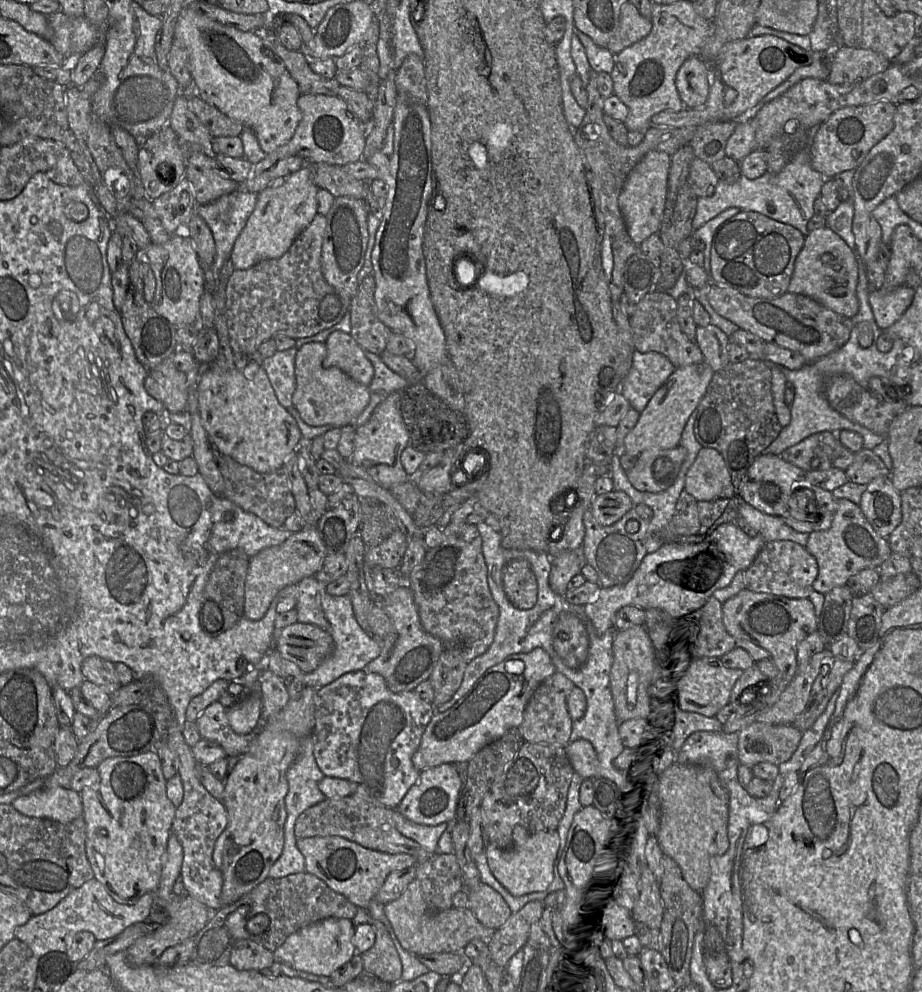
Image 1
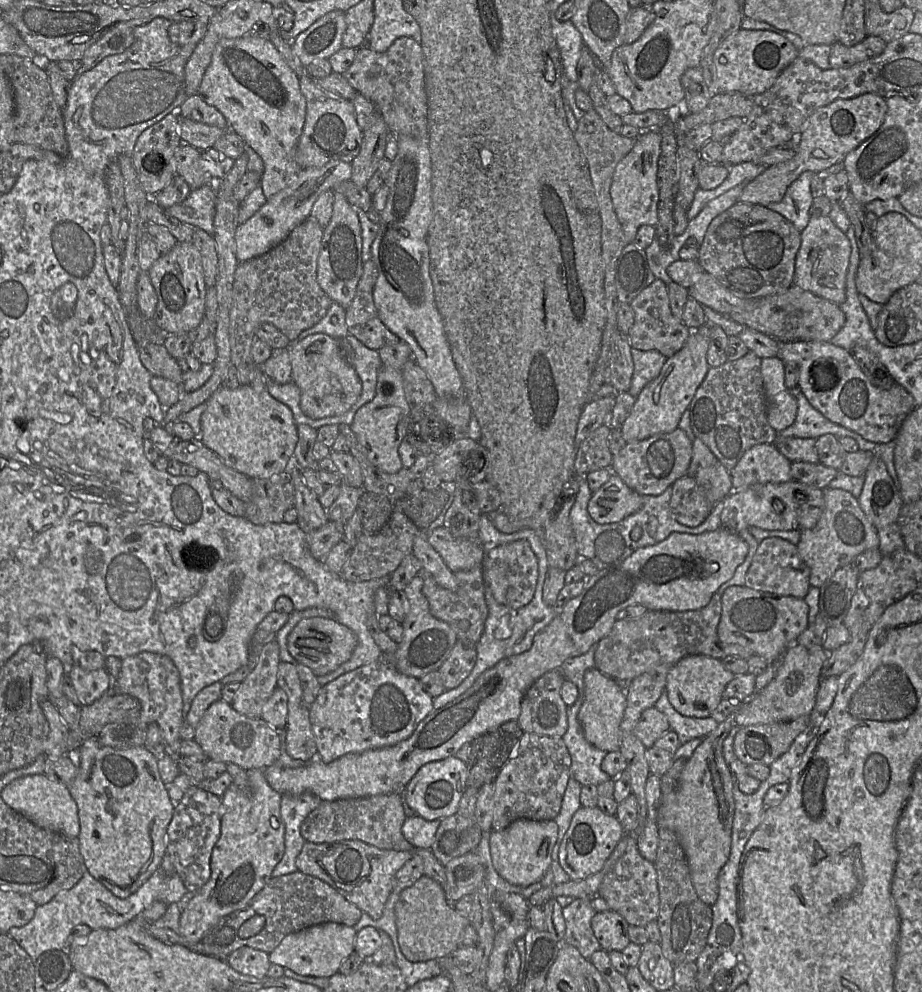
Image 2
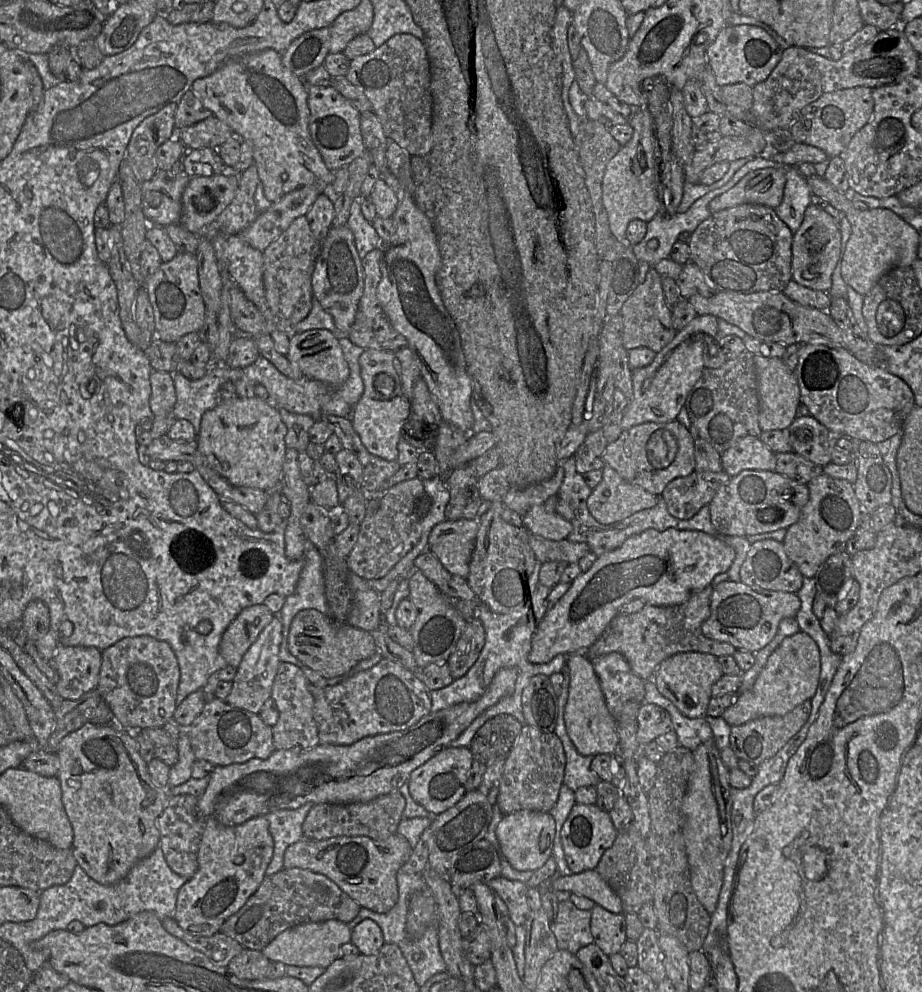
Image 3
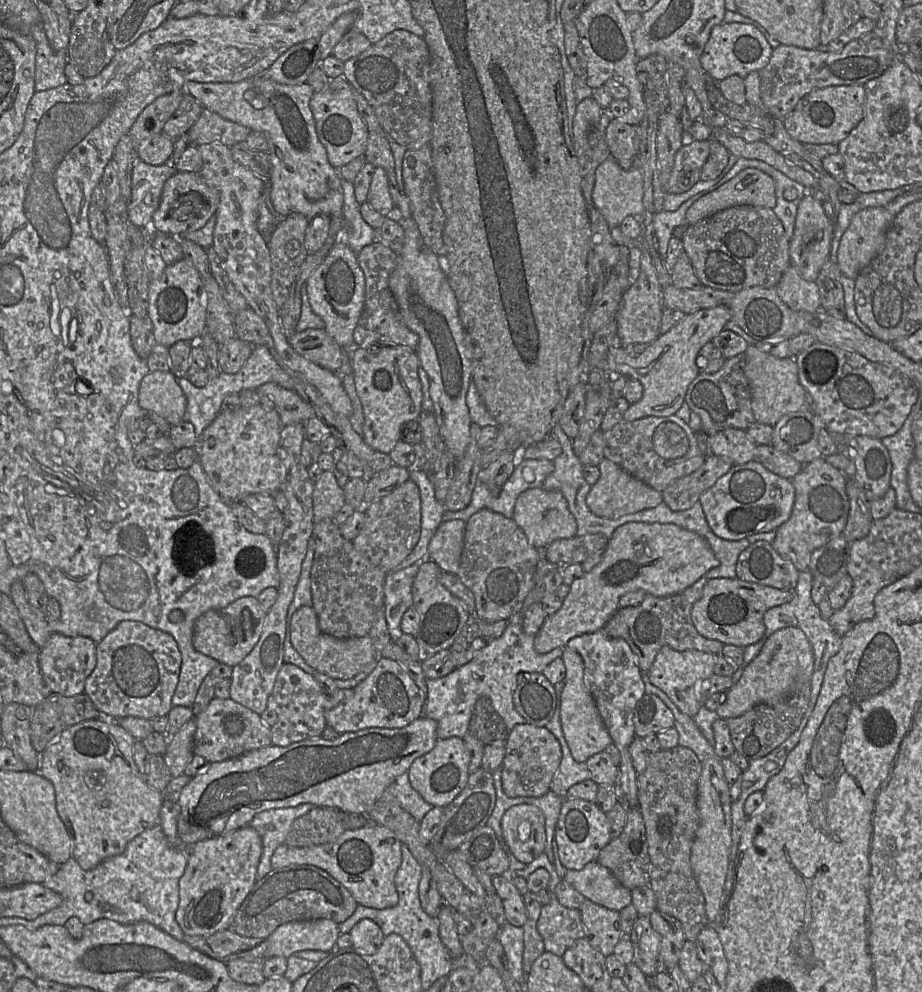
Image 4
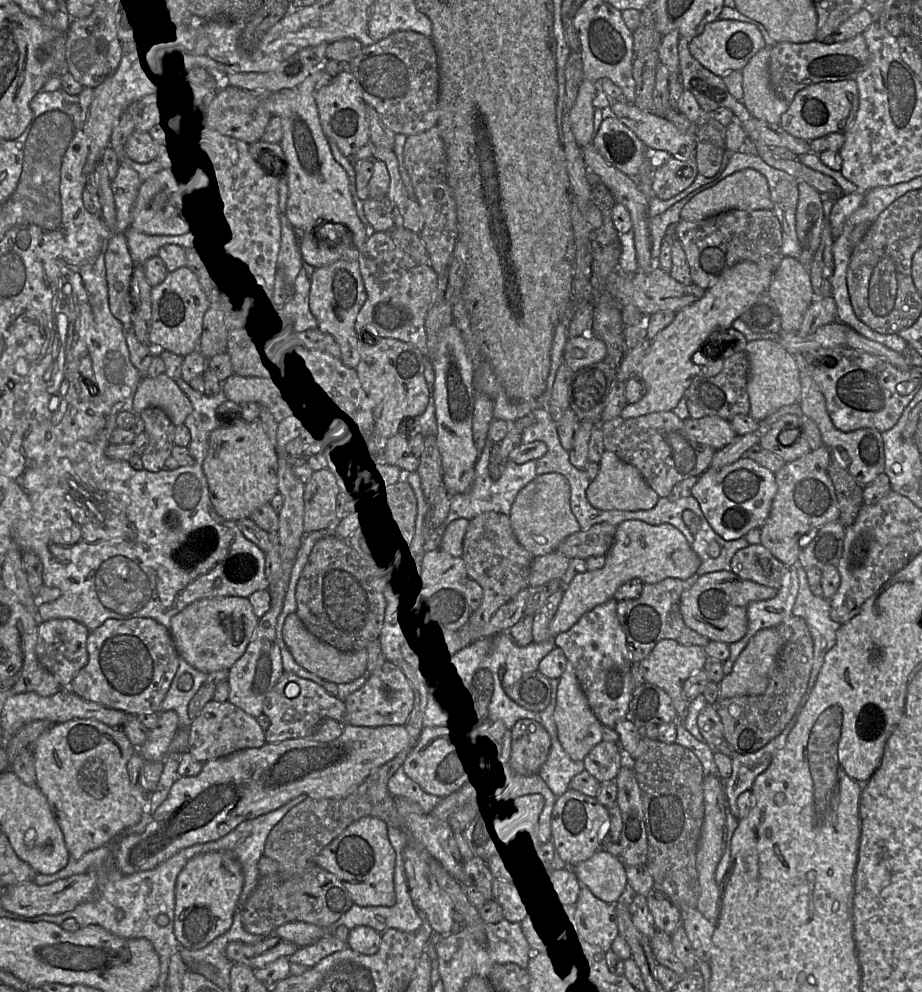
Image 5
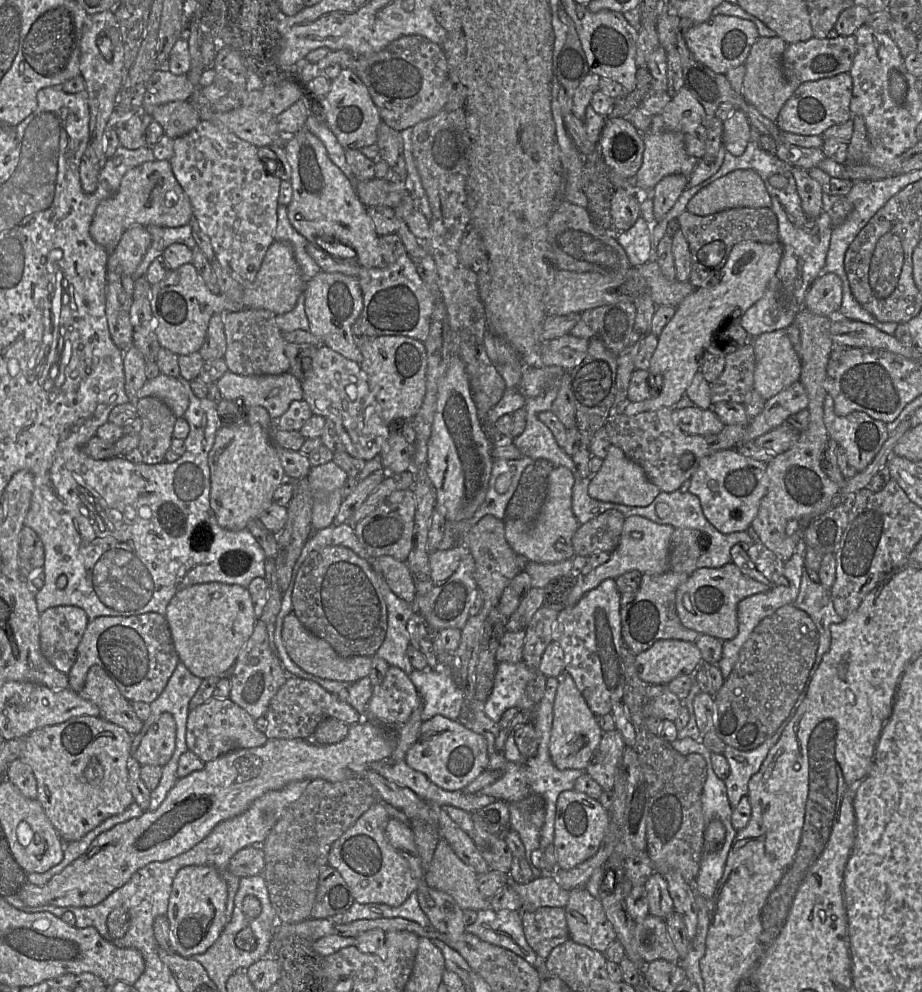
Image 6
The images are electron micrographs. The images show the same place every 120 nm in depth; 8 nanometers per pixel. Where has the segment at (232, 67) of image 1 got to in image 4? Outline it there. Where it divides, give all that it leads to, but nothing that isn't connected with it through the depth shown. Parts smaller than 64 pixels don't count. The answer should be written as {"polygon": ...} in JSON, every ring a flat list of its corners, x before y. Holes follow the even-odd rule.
{"polygon":[[261,74,234,83,188,81,185,85,185,93,193,96,204,109,248,127,251,131,260,131,268,136,268,152,272,167,269,179,270,199,279,218,284,218,292,213,301,213,309,219,317,215,343,217,344,181,338,169,330,164,327,151,317,136,310,108,310,100,314,92,308,83,284,85,263,77]]}

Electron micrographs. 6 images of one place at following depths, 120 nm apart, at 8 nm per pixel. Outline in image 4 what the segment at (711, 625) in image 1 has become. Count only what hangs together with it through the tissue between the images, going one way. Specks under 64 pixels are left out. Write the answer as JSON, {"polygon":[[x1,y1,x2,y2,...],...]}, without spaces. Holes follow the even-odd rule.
{"polygon":[[702,576,693,585,671,596,657,597,646,594,640,605,619,608,603,629,610,637,624,639,636,655,637,665,646,672,652,667,663,646,677,651,694,649,720,654,724,643,702,636,695,628,691,617,692,607,701,598,707,581,708,579]]}

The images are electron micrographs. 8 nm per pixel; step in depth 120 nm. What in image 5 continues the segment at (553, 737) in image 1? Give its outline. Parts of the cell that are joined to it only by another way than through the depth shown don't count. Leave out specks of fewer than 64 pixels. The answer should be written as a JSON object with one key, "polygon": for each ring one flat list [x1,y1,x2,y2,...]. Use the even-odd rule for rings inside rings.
{"polygon":[[536,670,509,687,507,695,521,707,538,714,551,701,550,680]]}

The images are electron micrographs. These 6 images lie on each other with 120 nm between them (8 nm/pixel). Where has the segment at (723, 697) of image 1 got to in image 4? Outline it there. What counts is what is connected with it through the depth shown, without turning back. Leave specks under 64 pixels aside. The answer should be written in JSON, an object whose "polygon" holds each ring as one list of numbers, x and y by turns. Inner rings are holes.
{"polygon":[[663,646,647,674,651,683,662,690,682,713,694,717,703,705,699,700,699,683,714,675,716,655,694,649,677,651]]}

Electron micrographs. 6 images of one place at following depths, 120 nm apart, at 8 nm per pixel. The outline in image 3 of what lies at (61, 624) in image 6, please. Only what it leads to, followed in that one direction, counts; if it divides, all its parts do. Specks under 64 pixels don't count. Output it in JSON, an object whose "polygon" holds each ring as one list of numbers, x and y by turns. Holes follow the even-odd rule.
{"polygon":[[59,645,52,660,59,677,55,684,59,695,66,700,75,700,95,690,101,660,98,648]]}

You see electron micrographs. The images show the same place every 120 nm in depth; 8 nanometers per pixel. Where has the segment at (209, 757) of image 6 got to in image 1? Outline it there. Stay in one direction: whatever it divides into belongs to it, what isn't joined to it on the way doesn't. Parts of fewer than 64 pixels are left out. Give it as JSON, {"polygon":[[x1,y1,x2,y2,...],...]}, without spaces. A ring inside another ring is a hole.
{"polygon":[[216,701,199,715,195,723,201,737,217,742,224,749,226,757,239,757,248,752,257,733,236,733,229,724,229,708]]}

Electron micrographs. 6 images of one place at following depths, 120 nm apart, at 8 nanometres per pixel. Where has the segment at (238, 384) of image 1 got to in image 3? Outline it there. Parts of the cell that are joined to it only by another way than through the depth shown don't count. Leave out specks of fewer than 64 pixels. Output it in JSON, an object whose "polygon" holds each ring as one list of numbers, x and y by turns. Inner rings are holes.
{"polygon":[[235,397,207,410,197,434,198,449,230,484,271,492,278,488,286,453,287,428,278,408,258,397]]}

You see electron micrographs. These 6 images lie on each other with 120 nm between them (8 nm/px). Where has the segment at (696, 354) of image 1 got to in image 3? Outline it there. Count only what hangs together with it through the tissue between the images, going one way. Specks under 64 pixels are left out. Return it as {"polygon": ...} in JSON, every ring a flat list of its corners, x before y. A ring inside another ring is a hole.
{"polygon":[[650,268,645,280,633,291,623,304,620,316,623,321,622,346,628,351,634,348,646,347,659,353,667,346,678,332,672,324,672,308,666,303,661,275]]}

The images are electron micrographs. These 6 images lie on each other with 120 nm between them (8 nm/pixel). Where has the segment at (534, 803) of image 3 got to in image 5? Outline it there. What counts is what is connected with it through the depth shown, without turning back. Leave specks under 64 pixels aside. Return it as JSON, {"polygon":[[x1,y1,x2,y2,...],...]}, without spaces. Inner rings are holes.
{"polygon":[[519,720,510,732,511,771,518,778,537,775,546,762,551,738,536,720]]}

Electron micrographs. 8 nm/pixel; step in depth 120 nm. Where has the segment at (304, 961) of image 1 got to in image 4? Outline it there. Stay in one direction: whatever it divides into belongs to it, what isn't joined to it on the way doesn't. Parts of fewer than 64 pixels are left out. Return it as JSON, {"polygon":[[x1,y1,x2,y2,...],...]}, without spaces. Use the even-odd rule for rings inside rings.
{"polygon":[[331,919,287,922,265,939,268,957,289,958,302,950,331,952,340,934,338,924]]}

